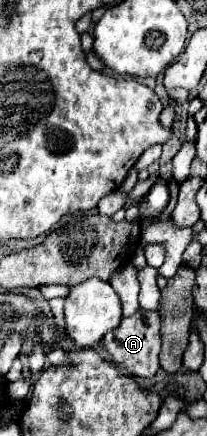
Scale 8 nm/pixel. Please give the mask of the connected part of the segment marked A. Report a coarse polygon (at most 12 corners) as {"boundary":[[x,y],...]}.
{"boundary":[[141,309],[101,341],[133,377],[159,369],[159,315]]}

